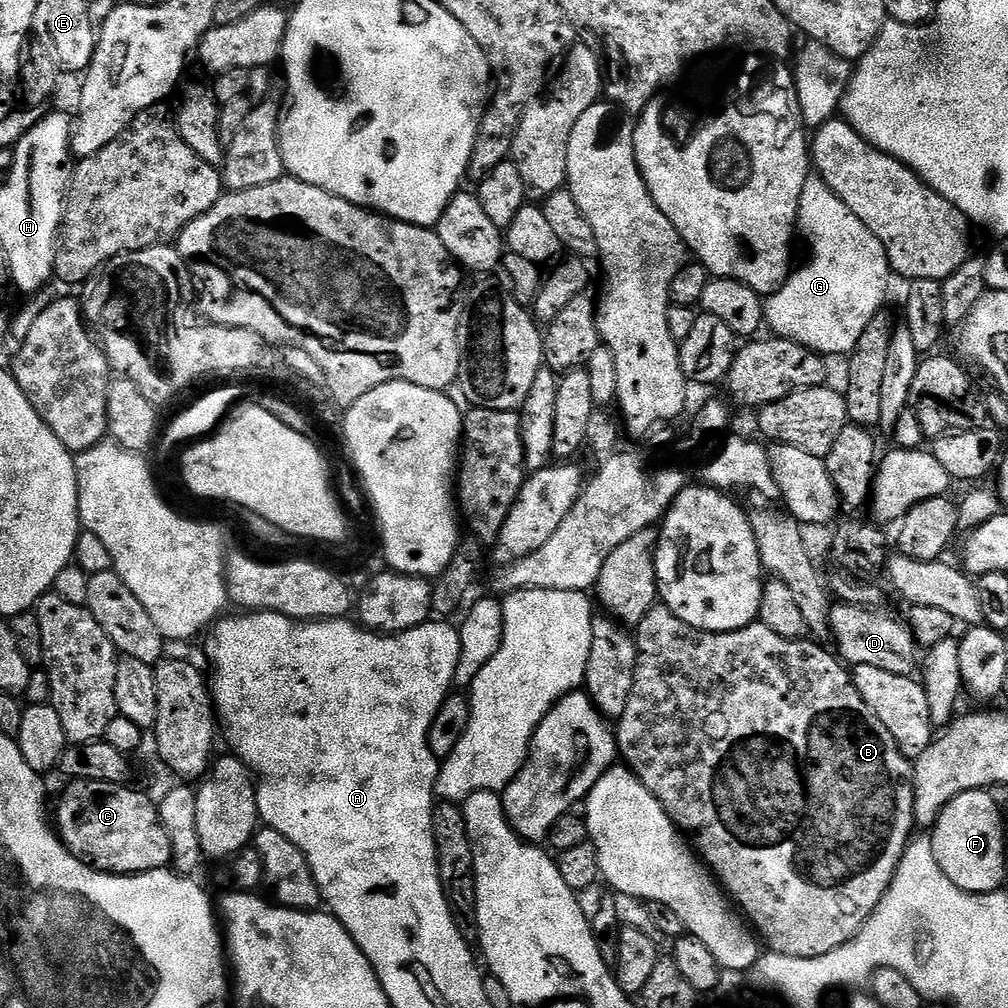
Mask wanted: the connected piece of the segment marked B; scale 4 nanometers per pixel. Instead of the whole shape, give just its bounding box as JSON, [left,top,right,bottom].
[615,606,916,958]

